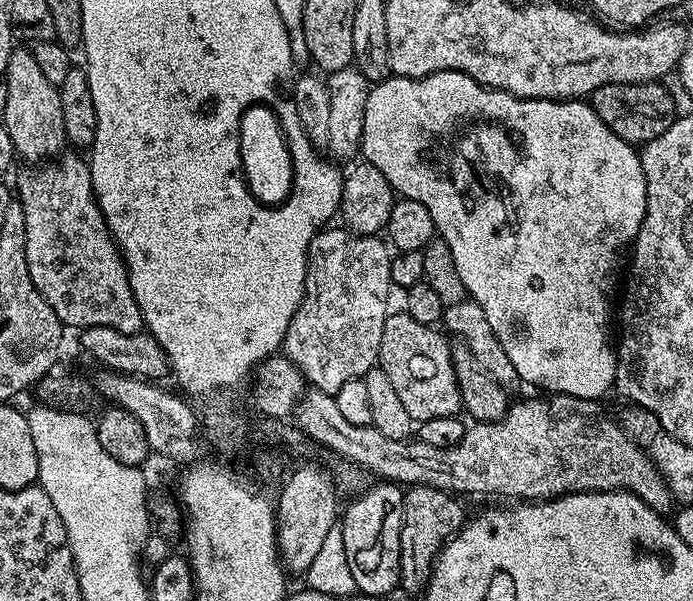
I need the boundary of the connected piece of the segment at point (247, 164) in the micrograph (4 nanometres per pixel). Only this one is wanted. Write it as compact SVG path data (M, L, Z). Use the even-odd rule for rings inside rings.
M252 105L239 122L240 165L244 180L257 201L269 206L284 203L292 191L292 159L280 120L267 105Z

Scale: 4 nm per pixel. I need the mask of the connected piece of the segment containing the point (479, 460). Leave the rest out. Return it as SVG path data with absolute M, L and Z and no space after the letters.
M309 387L307 391L305 391L304 395L300 397L300 404L296 408L295 413L294 413L294 423L296 427L300 428L301 430L310 437L313 442L317 446L321 446L323 449L324 447L330 448L332 451L337 452L338 455L337 457L340 457L343 461L346 461L349 464L355 464L356 467L358 468L364 468L368 472L372 473L373 477L379 478L381 481L384 482L391 482L393 484L398 484L401 486L411 486L413 484L425 484L426 486L430 486L431 488L437 488L438 490L442 490L443 492L450 492L453 494L461 494L460 492L485 492L486 495L492 496L497 492L498 495L500 496L516 496L512 498L519 498L521 501L524 502L543 502L549 498L555 498L558 496L566 496L568 495L569 492L632 492L637 496L638 498L642 498L642 502L646 502L646 506L650 506L650 510L654 510L656 513L658 513L659 516L662 517L667 517L669 513L673 511L672 504L674 505L674 497L672 494L672 491L670 490L670 486L666 482L666 478L659 472L658 469L654 466L654 462L650 457L644 453L644 449L640 447L639 444L636 443L635 440L632 439L631 436L628 435L627 432L624 431L623 427L615 419L612 420L610 417L607 416L606 413L604 413L604 408L603 408L603 403L597 402L595 400L587 400L586 398L574 398L573 396L562 396L559 394L552 394L549 395L547 398L548 400L520 400L511 405L509 407L507 414L504 415L504 418L502 420L499 420L498 422L490 422L489 424L477 424L473 423L471 427L467 429L464 433L464 437L462 438L462 442L458 442L458 446L454 446L453 448L439 448L438 446L426 446L422 441L420 441L418 438L412 438L412 439L407 439L407 440L395 440L394 438L386 438L386 434L378 434L378 430L376 428L373 428L371 426L354 426L352 425L351 422L346 422L346 417L340 413L338 410L338 402L336 401L335 396L331 396L330 394L326 394L322 390L318 390L317 388Z

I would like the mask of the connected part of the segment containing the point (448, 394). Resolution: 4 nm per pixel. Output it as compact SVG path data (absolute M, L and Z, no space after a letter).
M403 310L393 311L382 326L378 366L386 378L390 378L412 421L446 418L461 411L456 367L452 364L452 345L439 327L414 322L414 318Z

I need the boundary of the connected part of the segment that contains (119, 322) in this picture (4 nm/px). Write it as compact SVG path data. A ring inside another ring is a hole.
M68 155L59 157L60 168L36 166L20 180L18 199L26 214L30 278L69 329L110 326L122 334L134 334L144 328L142 310L138 310L134 290L130 290L124 256L96 201L89 161Z

